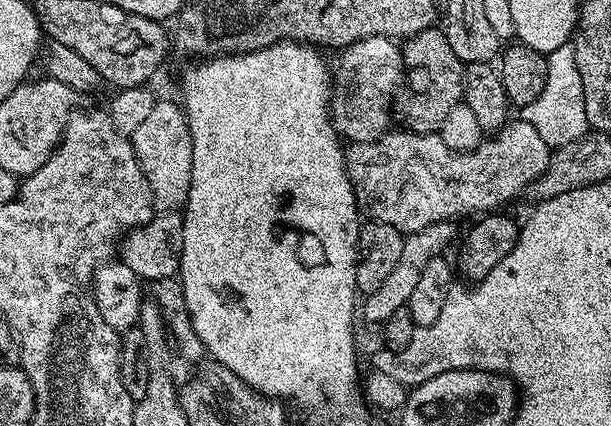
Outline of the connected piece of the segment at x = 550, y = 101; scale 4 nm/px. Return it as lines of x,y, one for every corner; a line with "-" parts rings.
571,42
564,43
547,56
547,79
542,96
530,105
522,107
520,117
541,134
542,141
545,141
550,149
555,149
576,141
578,137
587,134
590,128
575,46

